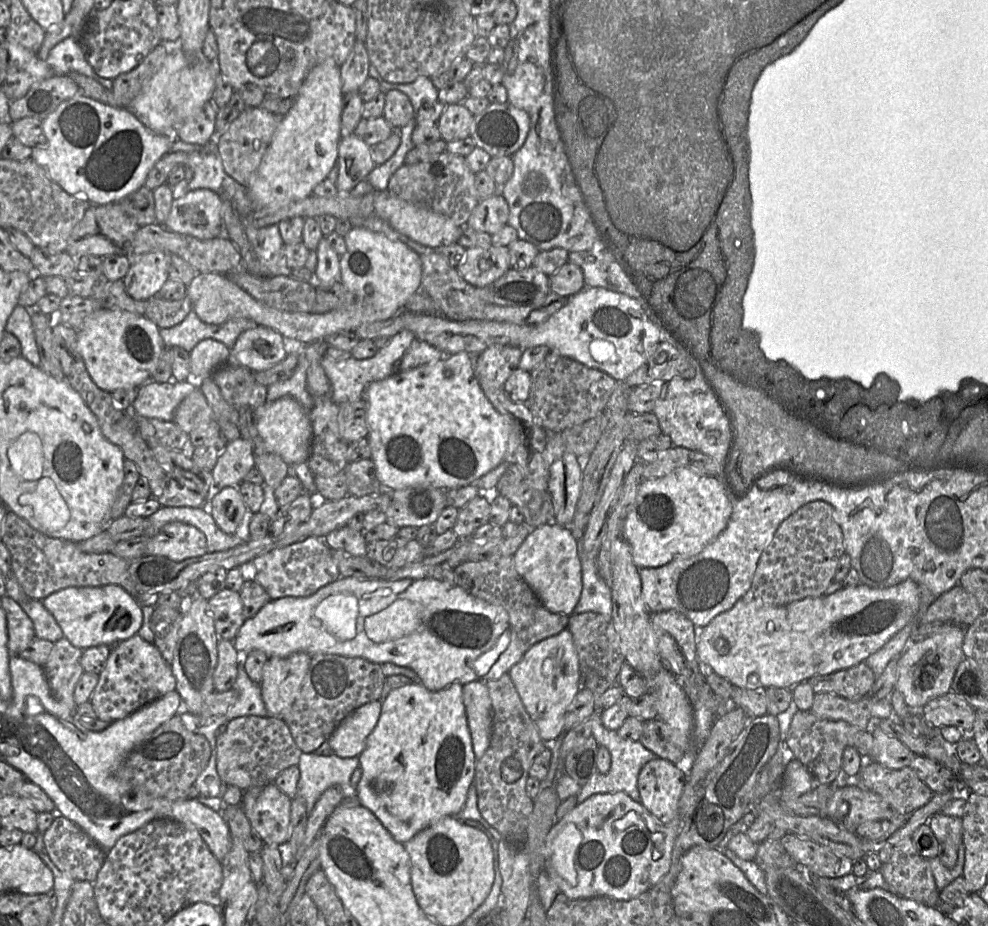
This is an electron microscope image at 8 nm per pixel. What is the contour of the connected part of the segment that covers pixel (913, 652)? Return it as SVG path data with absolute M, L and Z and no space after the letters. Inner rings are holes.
M942 623L933 635L920 642L910 642L901 653L895 688L902 693L908 707L923 707L930 700L951 691L955 672L966 658L962 649L965 628L955 623Z

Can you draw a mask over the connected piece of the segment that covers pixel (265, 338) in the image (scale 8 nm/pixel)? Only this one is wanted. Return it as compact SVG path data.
M257 325L240 334L232 349L229 361L231 361L230 363L233 363L236 359L239 366L257 372L271 368L282 361L287 354L284 337L279 332L263 325Z

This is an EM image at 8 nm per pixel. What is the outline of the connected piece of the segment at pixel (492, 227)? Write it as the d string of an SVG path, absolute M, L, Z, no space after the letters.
M498 191L478 202L466 225L473 230L494 235L507 224L508 216L507 201Z

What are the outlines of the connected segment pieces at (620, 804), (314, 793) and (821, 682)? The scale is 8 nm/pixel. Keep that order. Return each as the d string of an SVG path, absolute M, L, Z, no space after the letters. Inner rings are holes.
M686 771L687 781L679 801L677 816L669 823L662 823L641 803L635 802L624 792L592 795L557 821L547 835L546 871L558 885L560 892L571 899L609 897L631 900L657 884L669 872L675 841L702 796L702 785L692 785L689 771Z
M302 752L297 766L300 771L297 796L305 800L310 814L320 796L330 787L340 787L346 799L349 797L350 778L359 767L359 757L341 758L335 754L321 756Z
M861 662L828 675L813 676L807 682L815 694L826 693L857 701L871 690L876 679L866 662Z

